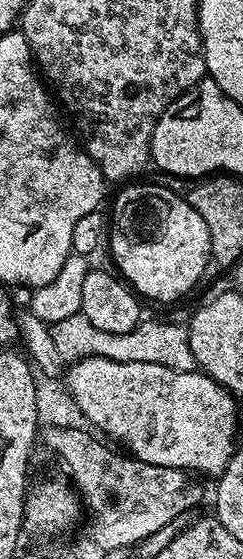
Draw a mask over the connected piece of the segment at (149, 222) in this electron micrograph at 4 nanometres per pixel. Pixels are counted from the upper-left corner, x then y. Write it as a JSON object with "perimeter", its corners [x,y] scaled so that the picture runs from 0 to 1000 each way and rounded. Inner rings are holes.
{"perimeter":[[[523,329],[494,338],[510,340],[473,354],[473,385],[461,381],[449,390],[449,449],[473,460],[469,481],[560,528],[626,533],[638,540],[720,540],[761,531],[835,497],[844,472],[868,463],[860,408],[844,408],[844,394],[811,386],[765,352],[737,349],[733,354],[671,333],[539,331],[556,329]]]}

